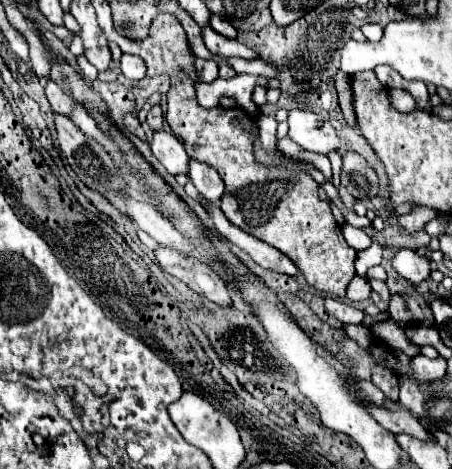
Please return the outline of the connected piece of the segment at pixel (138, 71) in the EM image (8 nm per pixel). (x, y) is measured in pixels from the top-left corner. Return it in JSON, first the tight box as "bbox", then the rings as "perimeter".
{"bbox":[121,54,147,80],"perimeter":[[[123,54],[121,56],[121,70],[129,80],[141,80],[147,74],[143,58],[139,58],[135,54]]]}

